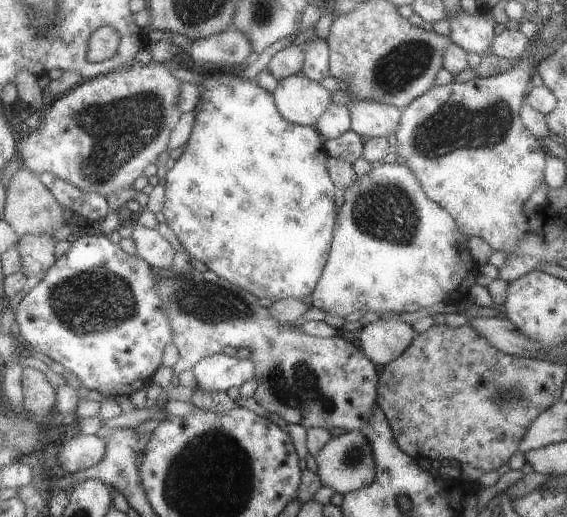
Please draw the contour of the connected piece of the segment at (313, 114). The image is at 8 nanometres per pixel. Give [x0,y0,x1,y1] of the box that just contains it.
[273,73,333,127]

